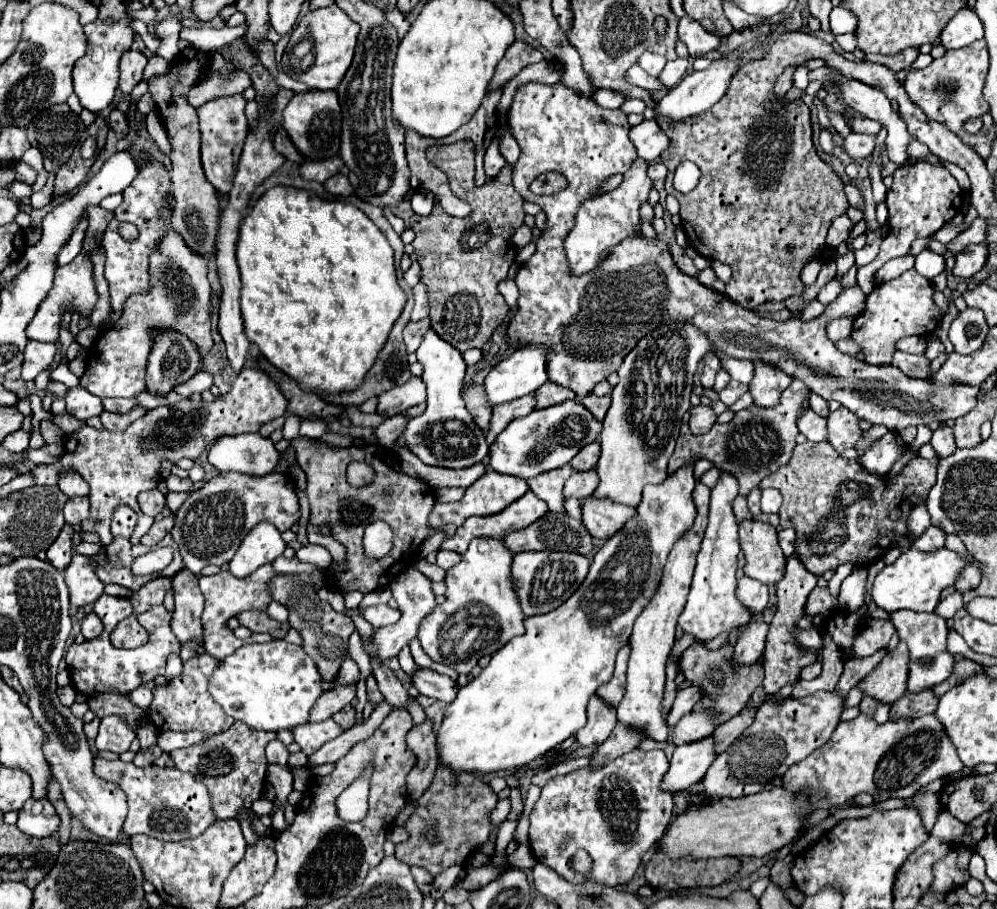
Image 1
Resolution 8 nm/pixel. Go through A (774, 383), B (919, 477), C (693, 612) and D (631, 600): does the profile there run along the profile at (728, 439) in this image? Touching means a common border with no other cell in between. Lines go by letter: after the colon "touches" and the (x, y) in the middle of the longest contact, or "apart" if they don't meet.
A: touches (779, 399)
B: touches (779, 466)
C: touches (736, 478)
D: touches (681, 466)

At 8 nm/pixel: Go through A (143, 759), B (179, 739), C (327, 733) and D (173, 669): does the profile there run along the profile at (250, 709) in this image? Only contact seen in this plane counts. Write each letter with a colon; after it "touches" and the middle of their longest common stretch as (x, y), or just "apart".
A: apart
B: apart
C: touches (299, 725)
D: apart

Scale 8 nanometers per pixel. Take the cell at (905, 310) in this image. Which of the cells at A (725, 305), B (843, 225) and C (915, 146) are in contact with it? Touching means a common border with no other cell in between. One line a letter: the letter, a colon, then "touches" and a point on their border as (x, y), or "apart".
A: touches (876, 364)
B: apart
C: apart

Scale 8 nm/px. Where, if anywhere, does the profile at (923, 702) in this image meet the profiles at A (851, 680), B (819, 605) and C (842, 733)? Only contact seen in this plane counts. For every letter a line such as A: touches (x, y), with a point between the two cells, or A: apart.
A: apart
B: apart
C: touches (912, 717)

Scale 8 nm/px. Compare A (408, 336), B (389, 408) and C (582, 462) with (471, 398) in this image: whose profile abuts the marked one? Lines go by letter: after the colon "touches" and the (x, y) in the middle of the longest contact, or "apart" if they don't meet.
A: apart
B: apart
C: apart

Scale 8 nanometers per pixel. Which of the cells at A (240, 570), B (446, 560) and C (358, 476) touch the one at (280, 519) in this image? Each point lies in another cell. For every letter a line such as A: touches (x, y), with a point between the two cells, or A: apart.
A: touches (250, 530)
B: apart
C: apart

